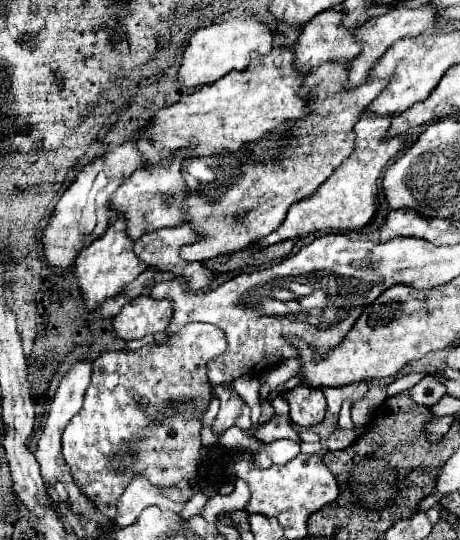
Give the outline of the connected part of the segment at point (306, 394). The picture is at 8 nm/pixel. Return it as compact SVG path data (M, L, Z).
M300 385L286 393L290 403L290 417L298 427L312 427L324 419L326 397L320 389L310 389Z

